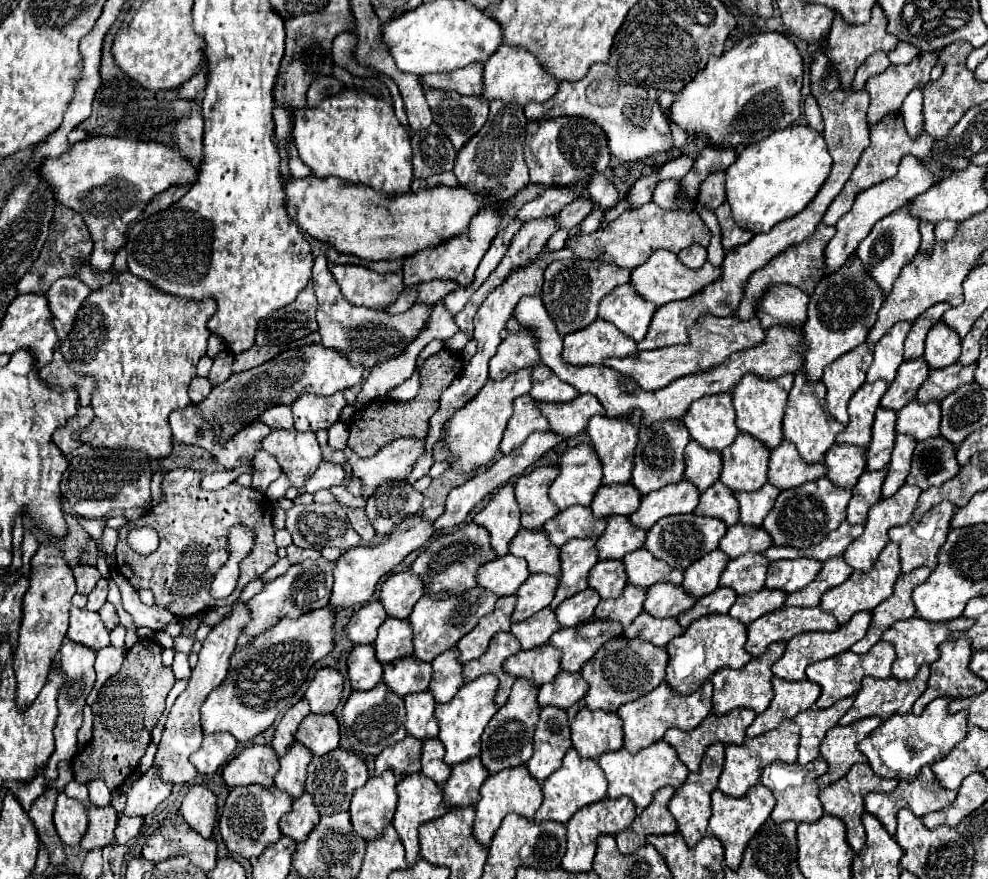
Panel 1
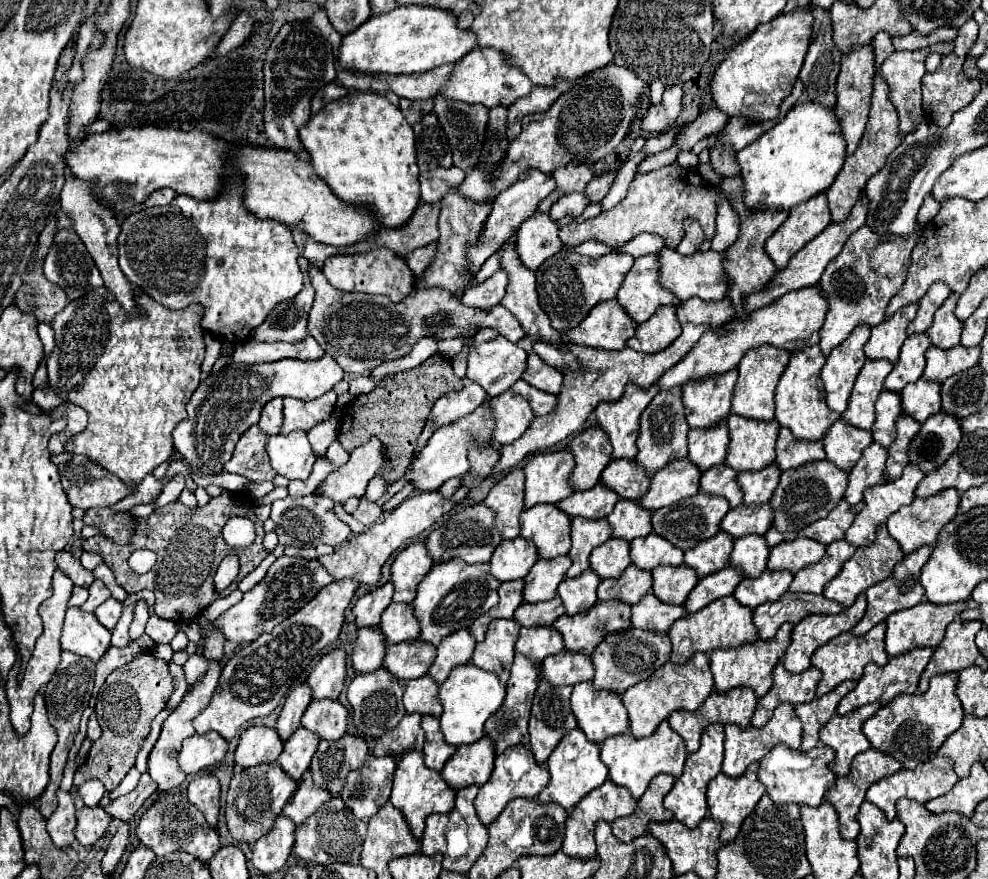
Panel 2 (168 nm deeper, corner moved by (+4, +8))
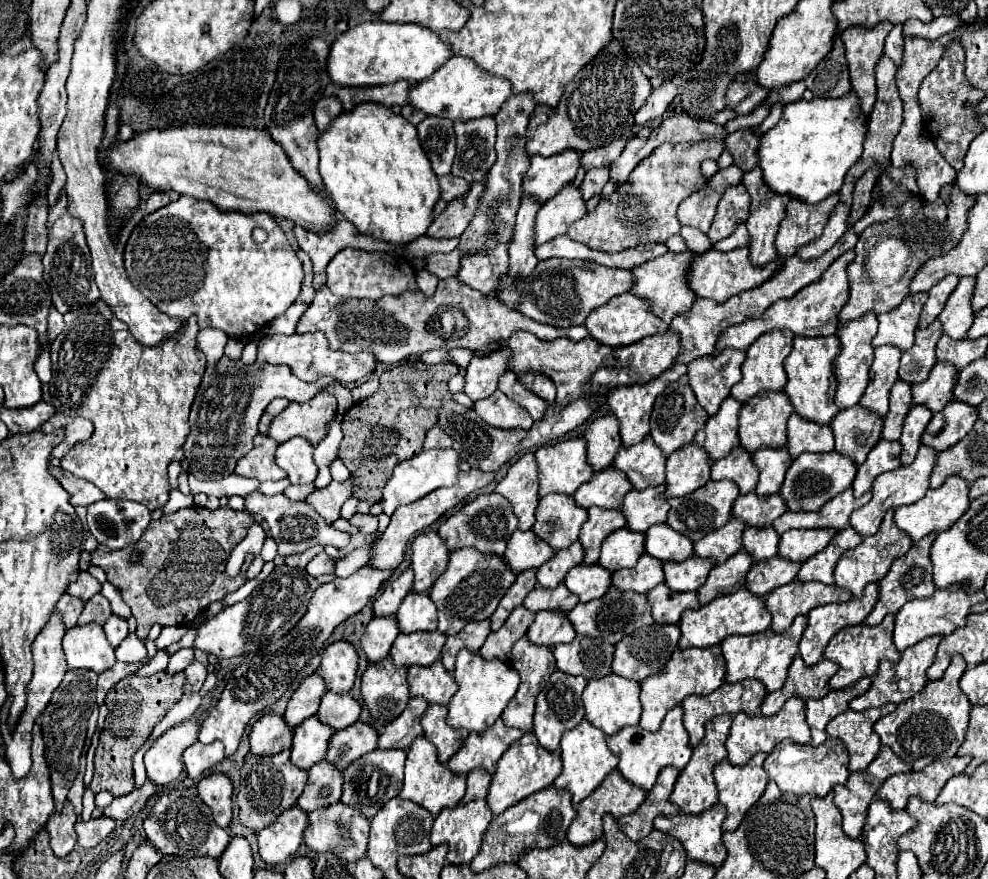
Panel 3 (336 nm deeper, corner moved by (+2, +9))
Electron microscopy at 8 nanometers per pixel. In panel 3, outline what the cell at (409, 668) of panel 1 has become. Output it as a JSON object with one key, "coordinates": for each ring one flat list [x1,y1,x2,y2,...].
{"coordinates":[[439,631,411,633,411,635,401,633,395,639,389,657,397,667,409,667,409,665,429,667,439,659,443,643,445,635,439,635]]}

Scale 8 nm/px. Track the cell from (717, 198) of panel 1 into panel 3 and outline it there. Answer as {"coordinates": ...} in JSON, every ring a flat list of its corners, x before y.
{"coordinates":[[741,129,725,137,725,151,733,155,733,165,737,165,743,173,757,167,755,159,755,147,759,145,759,135,755,135,751,129]]}

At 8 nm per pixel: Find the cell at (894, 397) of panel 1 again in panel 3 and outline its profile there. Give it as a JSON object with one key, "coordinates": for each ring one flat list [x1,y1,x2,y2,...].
{"coordinates":[[933,321,925,329,915,331,915,343,901,357,899,379,905,383,919,383,929,377,931,367,935,365,935,345,941,337,941,323]]}

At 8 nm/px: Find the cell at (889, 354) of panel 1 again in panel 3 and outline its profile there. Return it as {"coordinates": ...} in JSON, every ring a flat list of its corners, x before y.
{"coordinates":[[927,293,909,295,895,311,879,315,879,331,873,337,873,347,893,345,899,351,907,351,913,343,913,333,919,323,919,313,923,303,927,301]]}

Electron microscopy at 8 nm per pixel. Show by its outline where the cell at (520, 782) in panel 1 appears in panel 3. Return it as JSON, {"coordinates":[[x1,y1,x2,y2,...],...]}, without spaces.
{"coordinates":[[525,733,521,739,511,743,511,747,505,751,505,755,497,763,497,771,493,773,493,781,489,785,487,793,487,805,493,815,503,813,507,807,519,803,531,793,537,793,553,783,553,779,561,771,561,757,559,751,547,751,539,745,533,733]]}

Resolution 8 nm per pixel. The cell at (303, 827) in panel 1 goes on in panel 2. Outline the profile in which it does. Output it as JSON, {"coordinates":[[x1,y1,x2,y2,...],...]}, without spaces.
{"coordinates":[[307,770,299,782,297,792,293,794,293,798,285,804,283,808,283,816,291,818,297,826,301,826,323,802,331,800,331,792,325,792,323,788,317,788,313,784,313,774]]}

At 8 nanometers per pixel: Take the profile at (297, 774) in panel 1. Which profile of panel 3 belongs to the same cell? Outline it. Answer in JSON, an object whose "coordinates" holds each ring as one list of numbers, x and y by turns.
{"coordinates":[[309,717,301,725,295,727,293,747,291,747,291,763,299,769,309,769,315,763,325,759,329,737,333,735,331,727,319,723,319,719]]}

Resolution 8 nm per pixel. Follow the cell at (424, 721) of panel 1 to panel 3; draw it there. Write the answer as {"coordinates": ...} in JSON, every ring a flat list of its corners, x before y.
{"coordinates":[[435,661,431,667,409,667,407,683,411,697,423,697,437,705,447,705,457,691,453,675,445,671,441,661]]}

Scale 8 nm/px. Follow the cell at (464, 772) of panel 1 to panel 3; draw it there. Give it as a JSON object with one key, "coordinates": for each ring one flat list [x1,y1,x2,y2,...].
{"coordinates":[[501,719,493,723,483,735,469,735,463,747,447,761,447,767,455,775,467,775,477,769,495,773,497,761,509,749,509,745,523,737,523,731,507,727]]}

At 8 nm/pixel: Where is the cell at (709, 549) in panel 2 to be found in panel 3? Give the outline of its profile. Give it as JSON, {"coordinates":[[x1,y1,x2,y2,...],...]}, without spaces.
{"coordinates":[[731,517,725,527,717,529,715,533,705,535,701,541,697,541,693,545,693,555,701,557,701,559,713,559,715,565,719,565,741,549,743,531,745,531,743,521]]}

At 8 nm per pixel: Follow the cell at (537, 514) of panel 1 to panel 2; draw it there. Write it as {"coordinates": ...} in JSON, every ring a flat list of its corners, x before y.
{"coordinates":[[569,450,539,452,525,464,525,508,535,504,557,504,571,496,575,490,569,484,569,476,575,468,573,454]]}

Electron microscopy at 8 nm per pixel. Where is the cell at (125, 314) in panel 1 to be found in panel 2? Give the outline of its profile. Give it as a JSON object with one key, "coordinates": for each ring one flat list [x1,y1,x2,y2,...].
{"coordinates":[[139,292,137,302,145,310,145,316,129,318,113,298,83,296,69,302,51,322,55,348,47,360,49,386,57,396,63,396,67,402,89,412,87,428,67,440,65,452,87,456,129,486,139,484,175,452,171,432,187,416,185,406,201,382,199,366,205,352,203,330,199,328,199,320,205,312,203,306,189,304,183,310,169,310,143,292]]}

